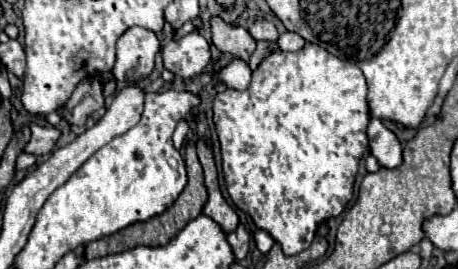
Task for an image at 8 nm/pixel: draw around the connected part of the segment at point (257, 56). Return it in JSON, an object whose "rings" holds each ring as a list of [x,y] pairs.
{"rings":[[[259,41],[255,52],[250,56],[249,67],[254,71],[257,66],[273,51],[278,49],[277,42]]]}

